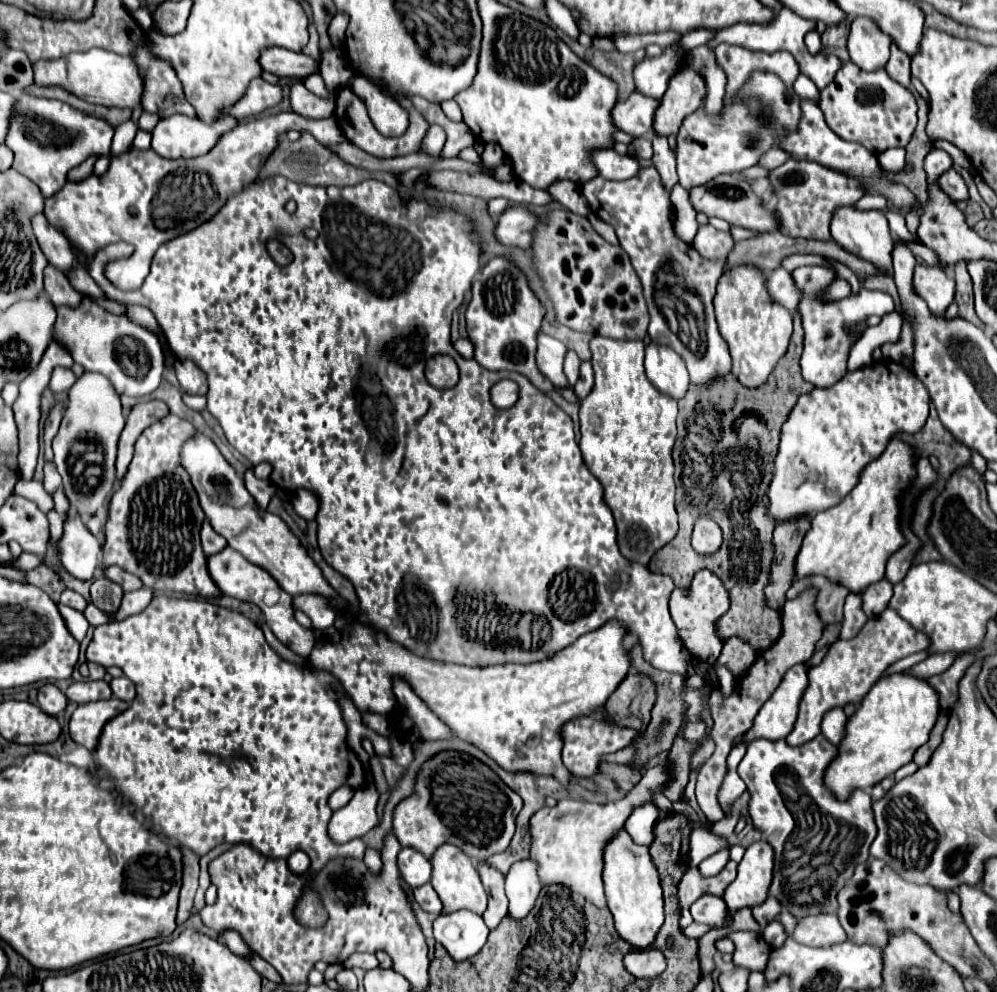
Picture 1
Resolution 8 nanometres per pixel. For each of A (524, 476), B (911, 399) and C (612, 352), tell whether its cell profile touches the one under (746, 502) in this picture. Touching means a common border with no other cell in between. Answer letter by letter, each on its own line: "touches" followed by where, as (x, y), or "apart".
A: touches (662, 574)
B: touches (776, 454)
C: touches (675, 486)

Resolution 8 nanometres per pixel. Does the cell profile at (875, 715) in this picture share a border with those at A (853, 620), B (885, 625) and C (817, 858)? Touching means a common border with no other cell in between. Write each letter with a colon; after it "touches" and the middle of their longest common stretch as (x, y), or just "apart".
A: apart
B: touches (869, 689)
C: touches (828, 788)

